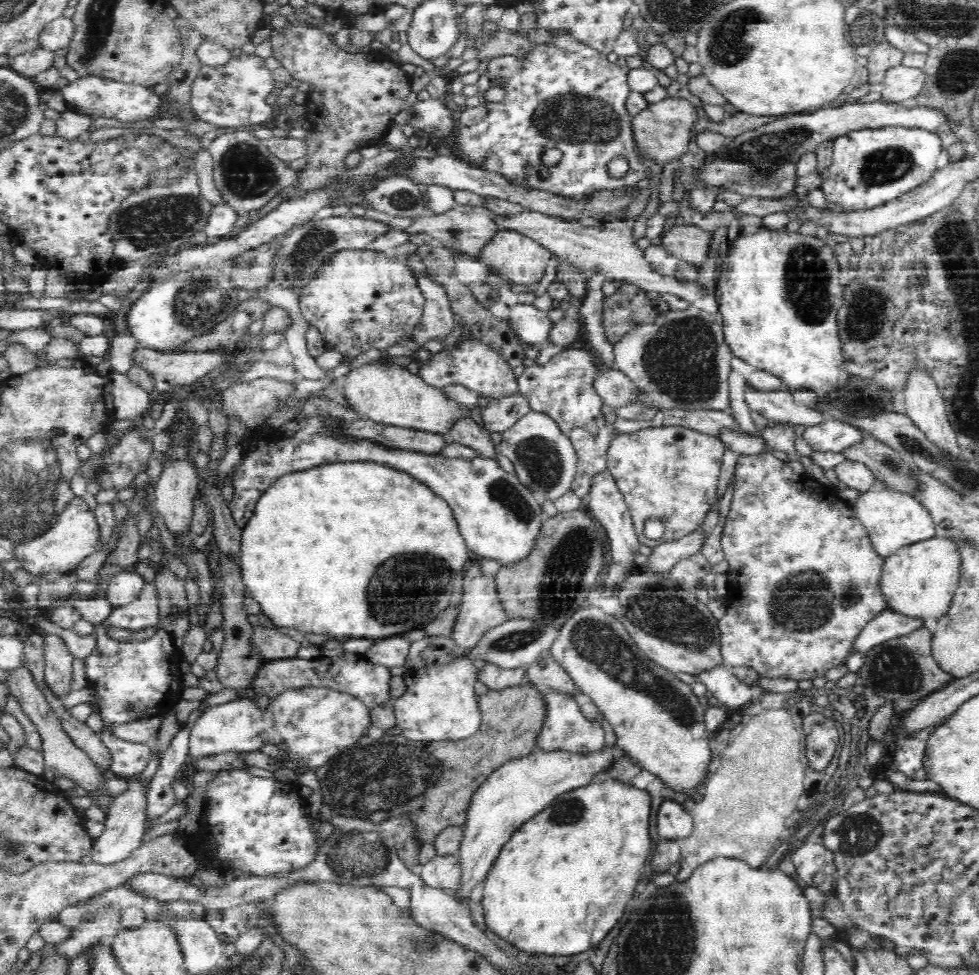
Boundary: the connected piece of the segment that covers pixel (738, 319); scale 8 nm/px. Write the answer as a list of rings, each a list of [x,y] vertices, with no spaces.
[[[763,224],[762,228],[758,228],[758,232],[754,232],[754,234],[743,234],[740,232],[739,236],[729,243],[728,254],[726,254],[723,264],[720,264],[720,272],[718,272],[715,282],[716,288],[718,287],[718,290],[720,290],[720,298],[718,298],[719,318],[725,342],[728,344],[731,353],[758,369],[764,369],[779,376],[787,383],[787,388],[791,391],[809,389],[816,392],[817,395],[828,394],[828,392],[834,391],[844,385],[850,370],[848,370],[848,364],[842,360],[840,352],[837,310],[842,306],[845,289],[839,282],[841,269],[839,268],[838,260],[836,260],[836,253],[826,244],[826,240],[818,238],[816,234],[808,234],[807,236],[800,234],[799,231],[786,232],[786,228],[774,229],[772,227],[764,227]]]

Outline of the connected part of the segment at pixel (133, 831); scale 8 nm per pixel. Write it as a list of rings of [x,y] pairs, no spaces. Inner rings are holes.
[[[140,774],[128,778],[126,790],[118,796],[112,797],[105,809],[105,828],[101,836],[98,836],[90,848],[88,859],[102,864],[118,862],[130,854],[135,848],[141,845],[148,822],[148,795],[151,787],[151,780],[144,780]]]

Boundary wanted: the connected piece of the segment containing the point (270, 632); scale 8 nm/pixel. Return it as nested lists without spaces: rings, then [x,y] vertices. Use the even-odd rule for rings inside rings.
[[[262,625],[253,626],[251,641],[264,661],[292,658],[300,647],[298,641],[287,632],[282,632],[277,627],[265,628]]]

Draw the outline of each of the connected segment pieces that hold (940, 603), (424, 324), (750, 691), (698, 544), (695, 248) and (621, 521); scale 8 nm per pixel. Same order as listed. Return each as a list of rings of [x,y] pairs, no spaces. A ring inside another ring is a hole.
[[[939,536],[898,548],[885,557],[881,589],[889,608],[908,616],[941,617],[949,608],[960,580],[961,553],[958,544]]]
[[[420,274],[417,286],[424,297],[423,312],[418,324],[414,326],[410,339],[414,344],[424,346],[431,340],[438,340],[452,331],[455,313],[447,291],[428,274]]]
[[[727,666],[713,668],[697,678],[726,711],[746,707],[760,696],[758,689],[742,684]]]
[[[703,521],[696,528],[692,528],[688,534],[659,544],[653,548],[653,552],[649,556],[649,565],[645,570],[653,573],[669,571],[680,558],[688,558],[700,553],[707,536],[708,528],[705,528]]]
[[[679,222],[670,232],[661,236],[661,241],[665,250],[697,265],[707,256],[711,236],[704,230]]]
[[[606,471],[598,475],[594,482],[593,491],[588,495],[590,514],[595,516],[607,530],[606,540],[609,541],[611,546],[610,557],[612,557],[612,562],[618,564],[618,566],[624,566],[624,570],[627,570],[623,575],[624,578],[631,577],[641,571],[640,567],[636,564],[636,556],[640,554],[640,545],[642,544],[631,519],[629,508],[622,494],[615,487],[614,479],[610,478],[610,475]]]

